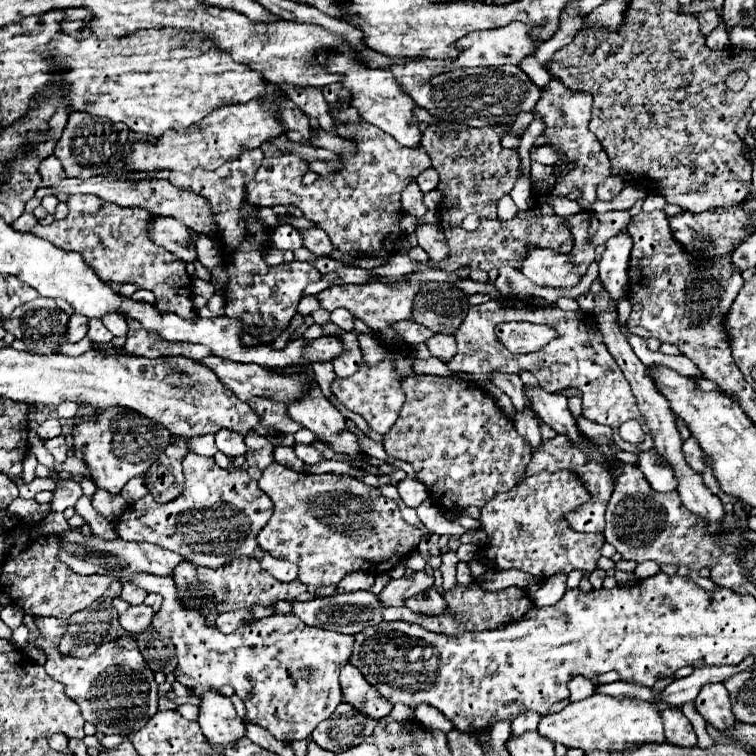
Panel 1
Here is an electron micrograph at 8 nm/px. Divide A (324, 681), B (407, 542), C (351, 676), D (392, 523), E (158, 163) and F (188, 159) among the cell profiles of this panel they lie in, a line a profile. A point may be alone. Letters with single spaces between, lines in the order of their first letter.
A
B D
C
E F

